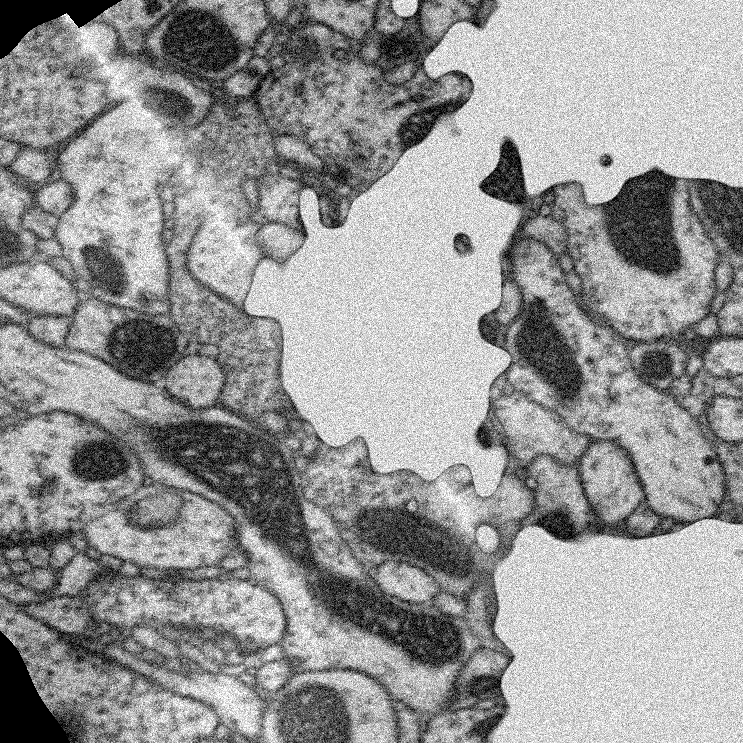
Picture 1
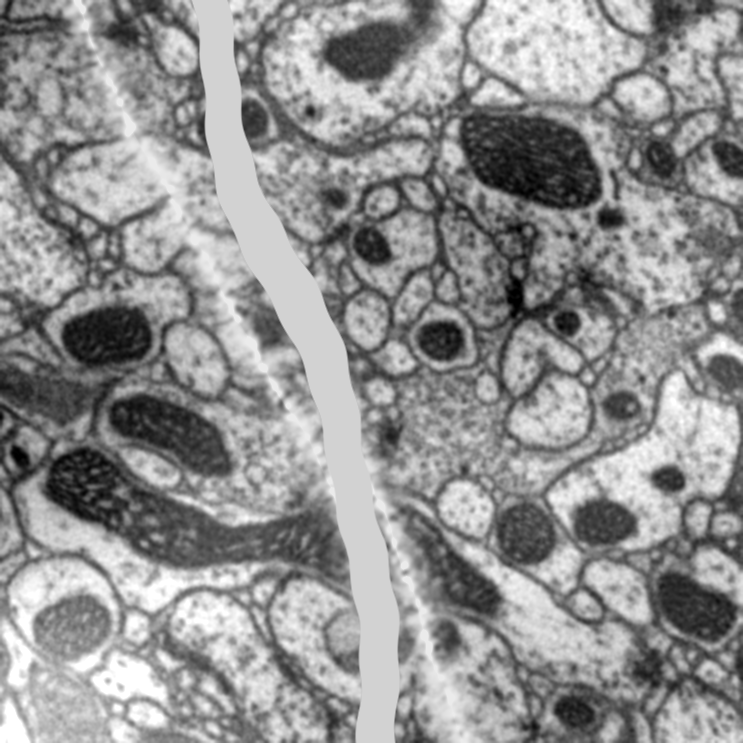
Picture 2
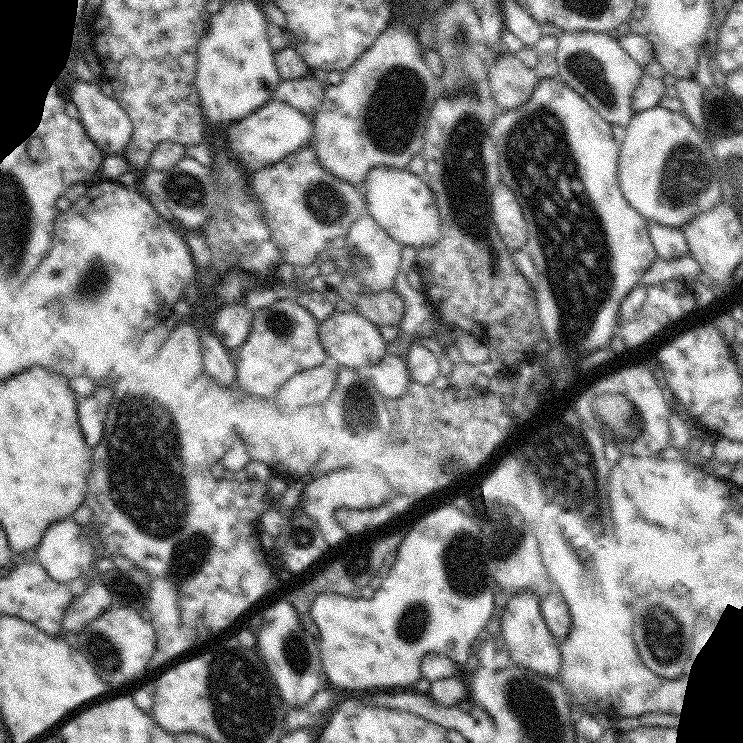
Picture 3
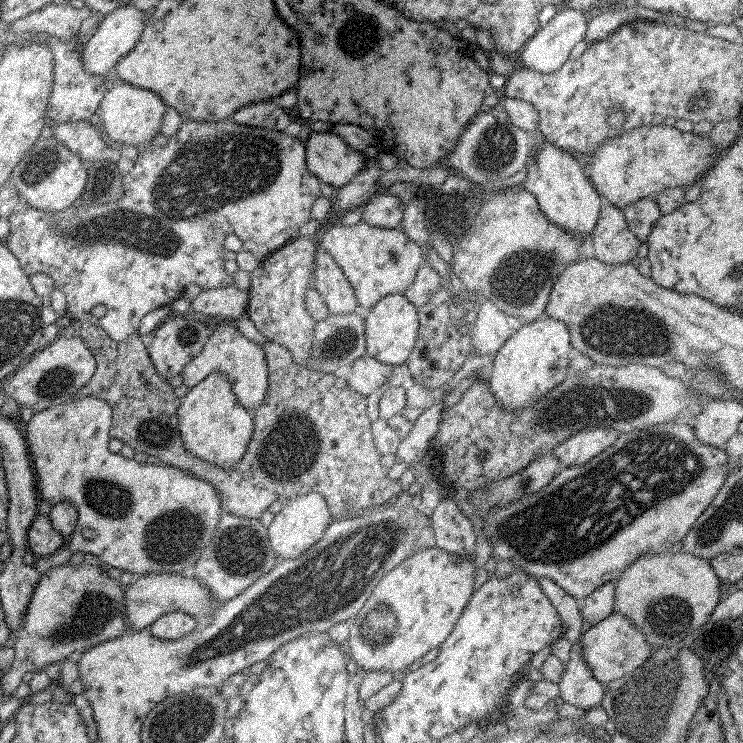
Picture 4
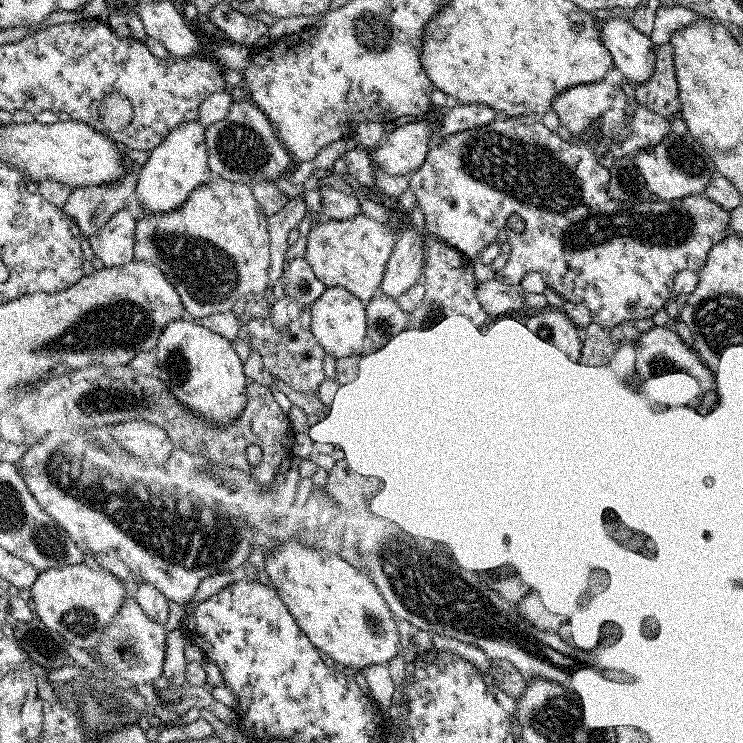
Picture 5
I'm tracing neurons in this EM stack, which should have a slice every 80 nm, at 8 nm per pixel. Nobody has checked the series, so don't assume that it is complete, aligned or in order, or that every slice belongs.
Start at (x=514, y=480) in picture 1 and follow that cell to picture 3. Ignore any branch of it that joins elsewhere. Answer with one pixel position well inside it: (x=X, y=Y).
(x=402, y=202)

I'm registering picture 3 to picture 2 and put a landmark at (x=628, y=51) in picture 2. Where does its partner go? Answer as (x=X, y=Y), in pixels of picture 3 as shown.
(x=20, y=535)

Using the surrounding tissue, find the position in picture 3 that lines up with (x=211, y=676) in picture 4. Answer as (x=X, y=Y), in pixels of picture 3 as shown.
(x=620, y=590)

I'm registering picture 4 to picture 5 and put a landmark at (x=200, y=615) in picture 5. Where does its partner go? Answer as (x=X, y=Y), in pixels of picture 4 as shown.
(x=554, y=611)

